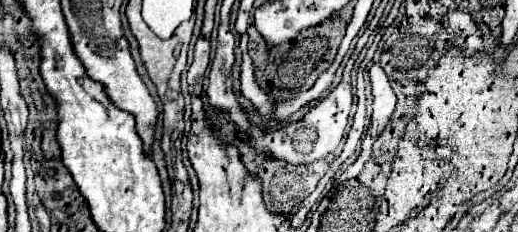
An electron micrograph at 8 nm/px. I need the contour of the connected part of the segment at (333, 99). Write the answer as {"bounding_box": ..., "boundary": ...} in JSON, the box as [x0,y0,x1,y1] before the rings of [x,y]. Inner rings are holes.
{"bounding_box":[228,60,354,164],"boundary":[[[348,60],[348,64],[344,66],[344,76],[342,76],[342,82],[310,112],[306,114],[302,120],[298,122],[292,122],[280,130],[274,130],[274,132],[266,132],[266,128],[260,128],[260,126],[252,126],[248,124],[248,120],[242,120],[242,110],[240,108],[228,108],[228,122],[234,124],[236,128],[246,128],[246,134],[250,138],[250,144],[252,148],[256,150],[264,150],[268,158],[276,158],[276,160],[284,160],[288,164],[310,164],[310,162],[316,162],[328,154],[332,154],[344,132],[346,132],[346,124],[348,124],[348,114],[350,114],[350,108],[352,108],[352,86],[350,86],[350,70],[352,70],[352,64],[354,60]]]}

